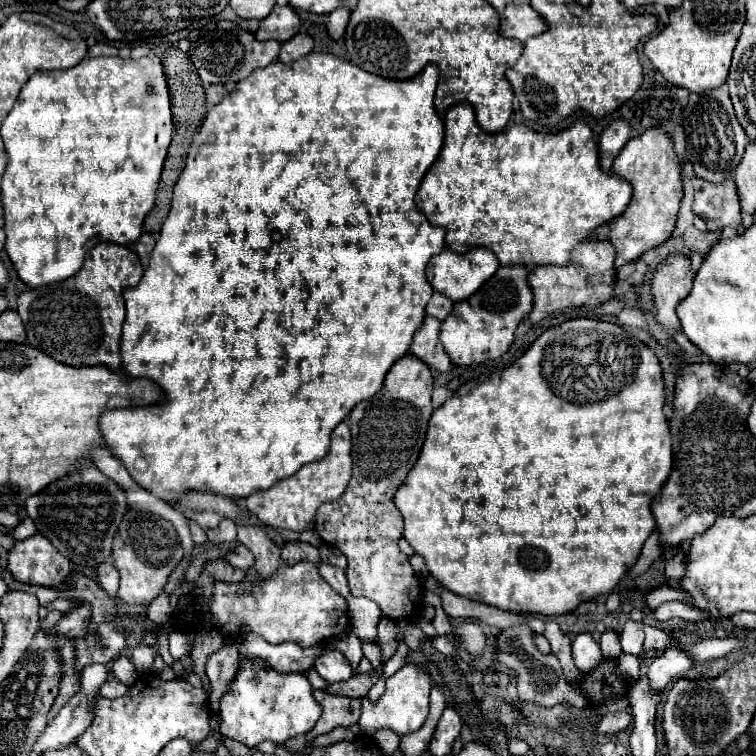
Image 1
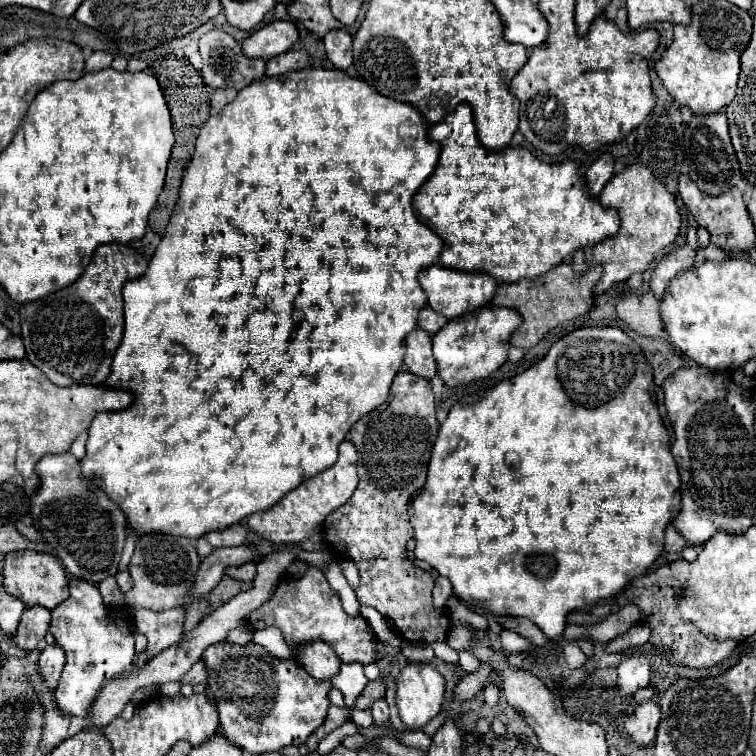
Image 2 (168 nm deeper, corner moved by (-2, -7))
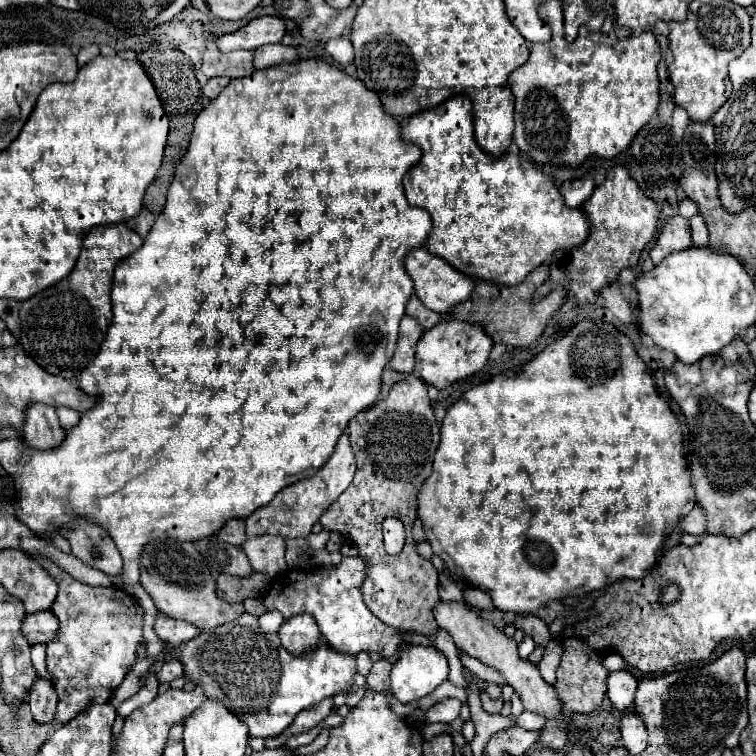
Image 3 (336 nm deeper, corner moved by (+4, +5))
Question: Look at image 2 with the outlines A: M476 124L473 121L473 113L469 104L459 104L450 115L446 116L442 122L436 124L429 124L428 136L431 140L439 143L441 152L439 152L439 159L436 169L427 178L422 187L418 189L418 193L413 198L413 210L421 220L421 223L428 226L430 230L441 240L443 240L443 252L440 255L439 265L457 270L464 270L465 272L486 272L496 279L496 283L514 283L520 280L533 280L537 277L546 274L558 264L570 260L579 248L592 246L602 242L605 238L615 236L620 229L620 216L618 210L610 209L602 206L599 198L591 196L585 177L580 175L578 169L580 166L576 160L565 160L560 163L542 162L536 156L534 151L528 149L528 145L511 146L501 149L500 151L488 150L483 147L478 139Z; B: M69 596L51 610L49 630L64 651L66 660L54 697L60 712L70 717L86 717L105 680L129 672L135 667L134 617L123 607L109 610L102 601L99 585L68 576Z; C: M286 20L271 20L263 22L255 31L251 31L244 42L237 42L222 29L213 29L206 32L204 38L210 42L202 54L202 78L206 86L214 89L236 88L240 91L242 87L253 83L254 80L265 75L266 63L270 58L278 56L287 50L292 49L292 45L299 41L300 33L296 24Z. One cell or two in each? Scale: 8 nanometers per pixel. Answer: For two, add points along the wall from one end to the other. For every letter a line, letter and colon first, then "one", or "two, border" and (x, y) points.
A: one
B: one
C: two, border (241, 43), (241, 49), (248, 56), (263, 57), (267, 60)

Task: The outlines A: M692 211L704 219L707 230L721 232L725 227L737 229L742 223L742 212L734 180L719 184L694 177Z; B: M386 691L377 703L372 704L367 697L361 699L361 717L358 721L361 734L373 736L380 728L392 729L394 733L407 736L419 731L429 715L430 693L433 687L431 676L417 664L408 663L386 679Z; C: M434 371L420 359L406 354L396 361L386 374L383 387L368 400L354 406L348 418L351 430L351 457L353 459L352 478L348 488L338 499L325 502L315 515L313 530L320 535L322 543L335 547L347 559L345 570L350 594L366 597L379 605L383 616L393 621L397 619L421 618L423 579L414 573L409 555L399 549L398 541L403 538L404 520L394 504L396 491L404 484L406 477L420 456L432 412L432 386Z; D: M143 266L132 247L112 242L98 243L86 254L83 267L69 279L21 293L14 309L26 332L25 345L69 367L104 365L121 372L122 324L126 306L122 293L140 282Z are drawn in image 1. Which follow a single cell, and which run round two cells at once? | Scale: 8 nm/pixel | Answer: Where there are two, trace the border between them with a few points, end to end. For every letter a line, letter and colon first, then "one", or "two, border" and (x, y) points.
A: one
B: one
C: one
D: one

